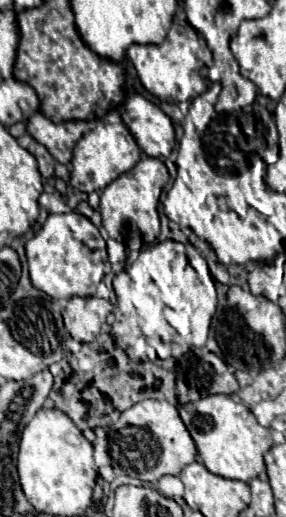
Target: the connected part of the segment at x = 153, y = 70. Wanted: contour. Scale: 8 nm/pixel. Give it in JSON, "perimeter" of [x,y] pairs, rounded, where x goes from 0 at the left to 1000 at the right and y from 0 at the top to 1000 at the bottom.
{"perimeter":[[[615,35],[608,46],[601,46],[594,66],[580,70],[580,77],[559,89],[545,89],[545,85],[503,85],[503,89],[497,85],[462,85],[441,97],[448,116],[469,124],[469,132],[483,139],[483,151],[503,162],[503,170],[531,186],[545,186],[559,193],[580,193],[580,197],[608,197],[608,201],[671,193],[671,190],[685,190],[724,174],[724,159],[696,143],[692,128],[706,132],[706,128],[741,126],[741,104],[720,93],[717,77],[699,74],[699,66],[678,54],[657,54],[657,70],[608,54],[608,50],[643,50],[643,46],[650,43],[629,43]]]}

